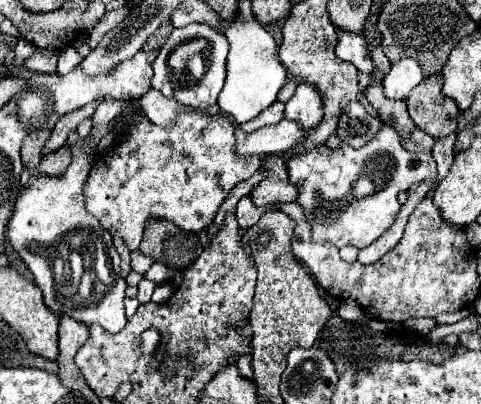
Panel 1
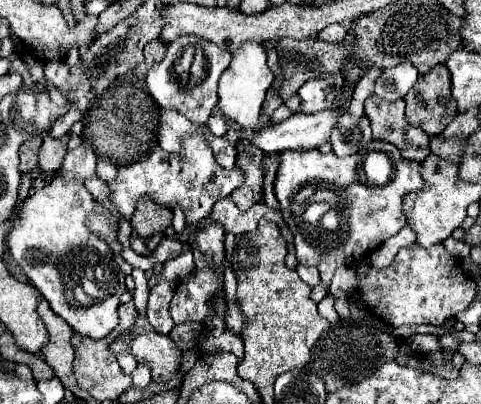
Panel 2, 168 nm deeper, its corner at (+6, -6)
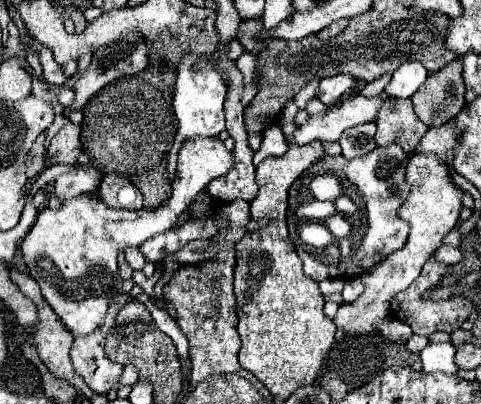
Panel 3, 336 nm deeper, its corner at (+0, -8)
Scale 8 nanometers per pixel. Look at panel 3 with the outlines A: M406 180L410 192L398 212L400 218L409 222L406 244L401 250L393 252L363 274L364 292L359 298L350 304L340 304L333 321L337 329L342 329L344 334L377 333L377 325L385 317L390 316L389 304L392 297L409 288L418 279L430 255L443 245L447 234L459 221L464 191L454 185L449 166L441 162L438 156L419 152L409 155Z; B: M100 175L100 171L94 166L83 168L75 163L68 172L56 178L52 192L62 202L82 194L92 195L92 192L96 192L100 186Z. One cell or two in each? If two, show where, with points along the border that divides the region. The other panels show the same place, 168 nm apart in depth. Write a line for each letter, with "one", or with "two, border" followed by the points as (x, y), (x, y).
A: one
B: one

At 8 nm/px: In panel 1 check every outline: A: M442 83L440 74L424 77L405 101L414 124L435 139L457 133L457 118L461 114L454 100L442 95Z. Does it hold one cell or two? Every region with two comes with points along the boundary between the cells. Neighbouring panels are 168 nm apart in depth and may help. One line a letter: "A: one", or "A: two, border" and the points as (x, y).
A: one

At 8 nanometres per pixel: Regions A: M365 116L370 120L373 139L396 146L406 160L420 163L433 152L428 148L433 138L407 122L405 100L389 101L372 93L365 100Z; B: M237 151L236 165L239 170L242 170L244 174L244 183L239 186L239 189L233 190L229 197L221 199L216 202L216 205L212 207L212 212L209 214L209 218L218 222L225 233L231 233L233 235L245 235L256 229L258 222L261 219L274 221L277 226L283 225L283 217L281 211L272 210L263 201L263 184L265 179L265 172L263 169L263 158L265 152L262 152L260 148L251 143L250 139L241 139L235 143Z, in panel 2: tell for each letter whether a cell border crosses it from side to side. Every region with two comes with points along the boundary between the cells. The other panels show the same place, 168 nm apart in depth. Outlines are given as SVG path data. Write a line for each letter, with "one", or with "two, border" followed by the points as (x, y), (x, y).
A: one
B: two, border (229, 196), (231, 201), (243, 210), (260, 200), (262, 201)

